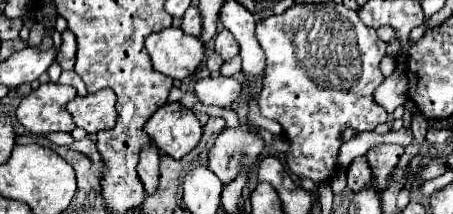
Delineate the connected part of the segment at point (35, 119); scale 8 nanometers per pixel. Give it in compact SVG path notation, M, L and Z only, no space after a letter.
M40 84L38 90L26 94L16 110L18 122L32 134L72 132L76 124L66 112L66 104L76 96L76 88L62 84Z

